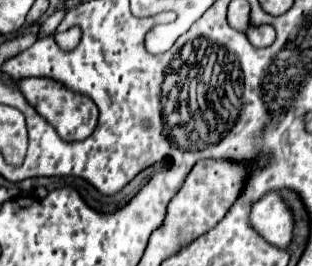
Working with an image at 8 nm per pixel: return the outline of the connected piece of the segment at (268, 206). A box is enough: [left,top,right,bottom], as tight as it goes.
[249,191,293,249]

